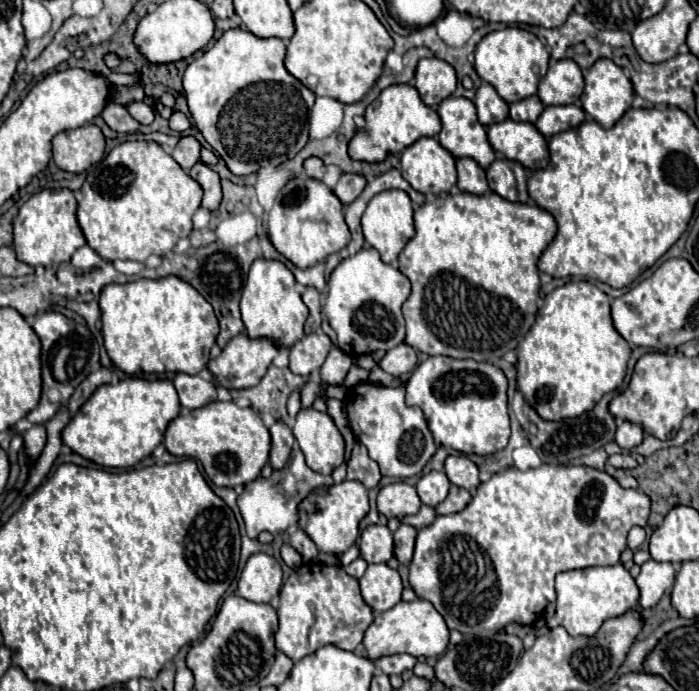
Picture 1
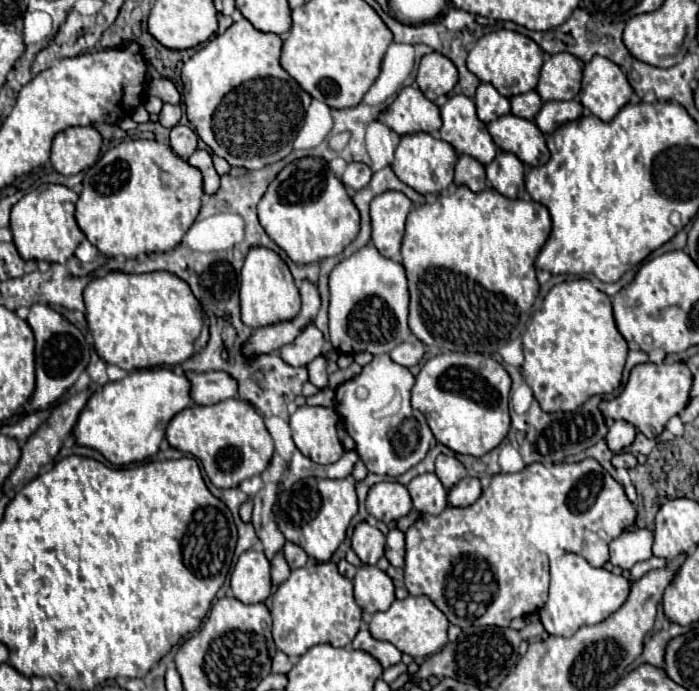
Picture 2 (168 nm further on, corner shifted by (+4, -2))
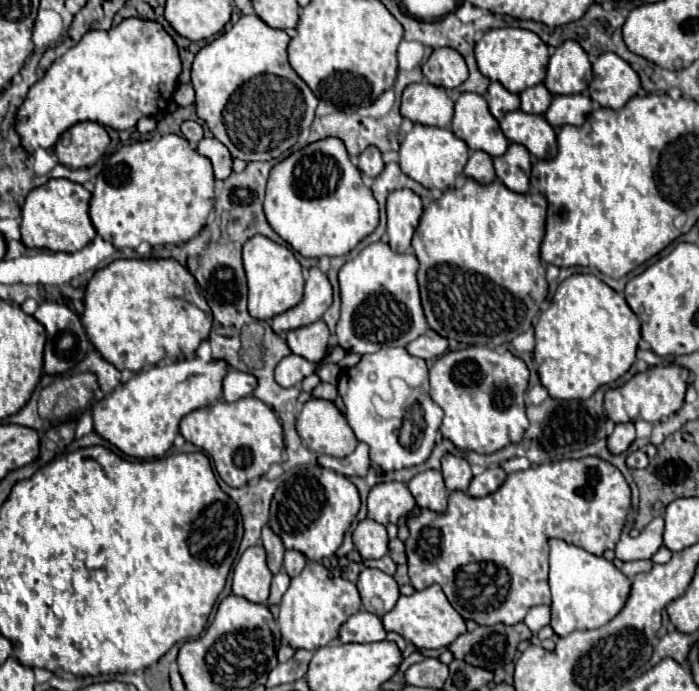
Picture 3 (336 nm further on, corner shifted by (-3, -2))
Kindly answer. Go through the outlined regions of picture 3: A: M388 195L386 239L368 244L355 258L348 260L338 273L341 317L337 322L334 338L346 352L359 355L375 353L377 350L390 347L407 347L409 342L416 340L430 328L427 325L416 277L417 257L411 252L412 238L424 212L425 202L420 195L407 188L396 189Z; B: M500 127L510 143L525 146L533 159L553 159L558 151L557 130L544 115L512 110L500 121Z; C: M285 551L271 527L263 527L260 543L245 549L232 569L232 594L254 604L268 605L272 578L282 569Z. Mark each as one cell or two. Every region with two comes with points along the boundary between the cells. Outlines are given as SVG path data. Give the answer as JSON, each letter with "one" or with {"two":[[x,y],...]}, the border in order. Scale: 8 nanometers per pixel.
{"A":{"two":[[386,238],[388,245],[393,250],[410,252]]},"B":"one","C":{"two":[[260,542],[265,553],[266,565],[273,575]]}}

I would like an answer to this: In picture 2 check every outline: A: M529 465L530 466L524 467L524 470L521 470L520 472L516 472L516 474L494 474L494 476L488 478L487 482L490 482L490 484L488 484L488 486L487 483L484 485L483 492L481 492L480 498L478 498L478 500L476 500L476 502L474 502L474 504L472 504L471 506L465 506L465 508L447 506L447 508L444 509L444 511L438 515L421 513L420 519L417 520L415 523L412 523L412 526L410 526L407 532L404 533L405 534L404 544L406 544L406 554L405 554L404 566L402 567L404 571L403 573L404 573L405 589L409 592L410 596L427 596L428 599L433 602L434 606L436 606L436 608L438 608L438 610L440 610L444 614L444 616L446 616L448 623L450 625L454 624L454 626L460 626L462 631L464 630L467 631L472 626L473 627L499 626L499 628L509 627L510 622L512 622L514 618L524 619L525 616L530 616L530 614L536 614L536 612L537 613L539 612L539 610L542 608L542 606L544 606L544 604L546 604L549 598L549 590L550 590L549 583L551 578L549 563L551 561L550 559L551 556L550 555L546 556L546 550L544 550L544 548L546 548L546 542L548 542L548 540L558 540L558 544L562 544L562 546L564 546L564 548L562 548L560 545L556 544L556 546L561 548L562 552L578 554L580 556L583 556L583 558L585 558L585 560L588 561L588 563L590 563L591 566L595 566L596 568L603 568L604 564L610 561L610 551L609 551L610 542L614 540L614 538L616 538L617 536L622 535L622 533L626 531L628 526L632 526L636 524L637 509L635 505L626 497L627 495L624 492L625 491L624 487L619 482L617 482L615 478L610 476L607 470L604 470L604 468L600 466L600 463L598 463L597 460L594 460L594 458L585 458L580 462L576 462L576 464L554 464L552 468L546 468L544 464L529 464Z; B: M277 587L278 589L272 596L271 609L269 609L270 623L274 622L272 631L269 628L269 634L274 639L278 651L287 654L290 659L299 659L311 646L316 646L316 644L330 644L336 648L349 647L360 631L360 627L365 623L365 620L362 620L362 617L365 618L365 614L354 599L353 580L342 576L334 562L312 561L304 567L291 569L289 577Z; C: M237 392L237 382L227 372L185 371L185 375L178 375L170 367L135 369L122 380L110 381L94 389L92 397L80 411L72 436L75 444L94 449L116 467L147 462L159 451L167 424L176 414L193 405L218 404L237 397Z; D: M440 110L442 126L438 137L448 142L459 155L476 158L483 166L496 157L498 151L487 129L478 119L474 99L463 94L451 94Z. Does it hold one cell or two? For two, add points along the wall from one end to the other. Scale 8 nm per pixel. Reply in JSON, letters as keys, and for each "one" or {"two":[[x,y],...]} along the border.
{"A":"one","B":"one","C":{"two":[[185,375],[189,383],[189,397],[193,404]]},"D":"one"}

